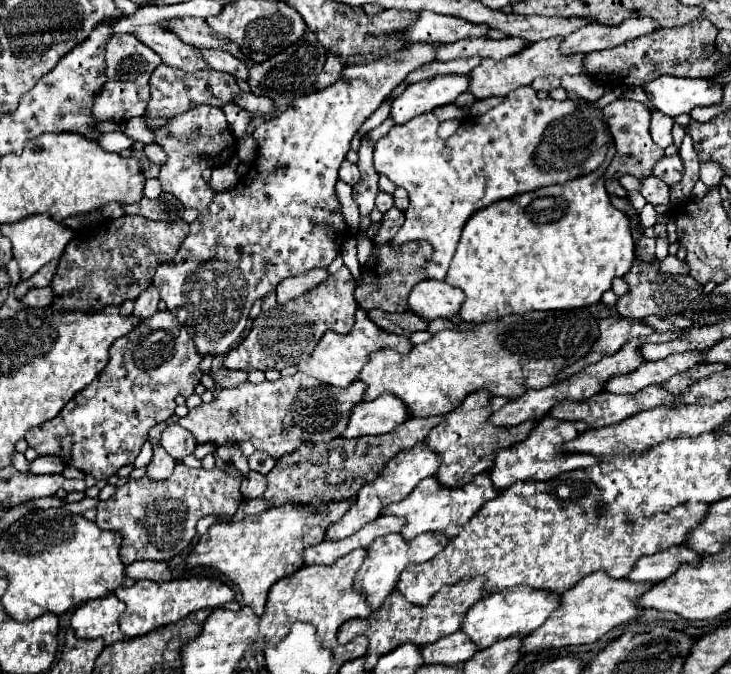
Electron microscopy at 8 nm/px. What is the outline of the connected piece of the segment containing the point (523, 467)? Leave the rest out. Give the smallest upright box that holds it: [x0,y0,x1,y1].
[487,417,599,491]

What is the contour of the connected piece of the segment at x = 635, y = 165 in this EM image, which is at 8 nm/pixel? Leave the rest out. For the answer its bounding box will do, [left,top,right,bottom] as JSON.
[603,99,663,179]

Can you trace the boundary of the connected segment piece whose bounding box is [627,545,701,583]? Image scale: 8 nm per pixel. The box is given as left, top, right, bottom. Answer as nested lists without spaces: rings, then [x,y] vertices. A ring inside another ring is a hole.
[[[675,545],[665,551],[643,555],[641,559],[637,559],[627,579],[639,581],[639,583],[659,583],[661,579],[667,579],[669,575],[673,575],[673,571],[677,571],[681,563],[695,563],[699,559],[701,555],[693,553],[689,547]]]

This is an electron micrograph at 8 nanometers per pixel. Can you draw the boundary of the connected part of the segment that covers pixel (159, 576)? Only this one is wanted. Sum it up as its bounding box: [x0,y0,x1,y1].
[125,561,171,581]

